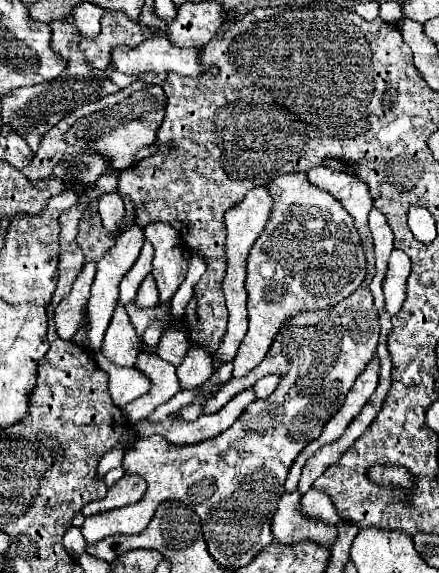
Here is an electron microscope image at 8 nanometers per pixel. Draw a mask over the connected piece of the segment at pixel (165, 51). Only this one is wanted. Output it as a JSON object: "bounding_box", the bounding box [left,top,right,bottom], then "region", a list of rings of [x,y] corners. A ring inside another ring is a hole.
{"bounding_box":[112,35,204,77],"region":[[[154,35],[136,47],[118,45],[112,49],[112,67],[126,75],[140,73],[180,73],[196,77],[204,67],[198,61],[198,51],[190,47],[172,47],[166,37]]]}

